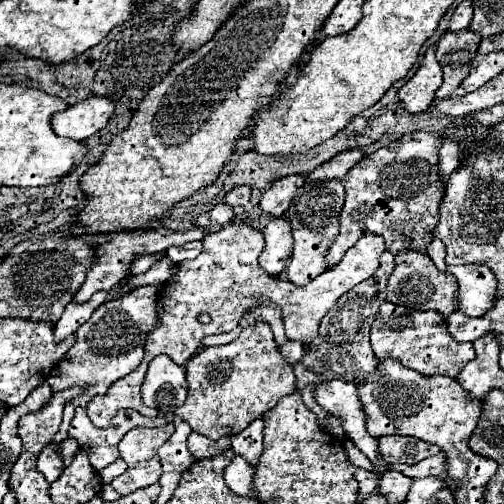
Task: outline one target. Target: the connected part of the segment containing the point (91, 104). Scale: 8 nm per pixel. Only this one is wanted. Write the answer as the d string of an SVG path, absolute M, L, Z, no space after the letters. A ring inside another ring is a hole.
M88 97L66 111L52 115L52 129L60 137L70 137L74 141L84 141L102 129L102 117L114 113L112 101L106 97Z

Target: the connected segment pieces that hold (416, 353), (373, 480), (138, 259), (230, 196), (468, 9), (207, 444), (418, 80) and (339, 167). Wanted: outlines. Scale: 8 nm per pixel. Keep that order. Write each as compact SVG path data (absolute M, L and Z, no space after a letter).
M384 301L380 305L380 311L376 313L376 321L370 329L370 343L378 361L384 361L384 357L392 357L400 361L404 367L414 369L426 377L440 373L456 379L462 367L474 359L474 345L452 339L444 315L440 315L438 311L408 309L404 305L394 305L390 301Z
M356 469L356 481L360 485L360 493L366 497L370 493L374 493L374 489L378 487L378 475L372 473L372 471L366 471L366 469Z
M152 253L152 255L134 255L132 263L130 263L130 273L138 275L138 273L146 273L156 261L160 261L164 257L164 253Z
M236 185L224 195L224 203L228 203L228 205L244 205L244 203L250 201L250 191L252 189L246 187L246 185Z
M462 1L456 7L456 11L454 11L454 15L452 15L450 23L448 23L448 31L456 33L456 31L466 29L470 25L470 19L472 19L472 3L470 1Z
M192 433L188 437L190 445L194 445L194 457L196 459L206 459L206 457L216 457L220 453L224 453L226 449L230 449L230 437L220 437L218 441L212 441L204 435Z
M428 47L418 71L410 77L404 87L400 87L398 97L406 105L410 113L426 111L432 101L436 89L442 85L442 67L436 61L436 47Z
M348 149L322 163L318 169L308 173L306 181L326 181L326 179L342 179L364 155L358 149Z

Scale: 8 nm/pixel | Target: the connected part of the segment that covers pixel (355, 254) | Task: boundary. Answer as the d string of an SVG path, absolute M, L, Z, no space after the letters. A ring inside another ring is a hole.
M228 223L226 227L208 233L204 237L202 253L192 261L182 261L178 265L178 271L158 287L158 299L156 299L156 313L158 313L158 325L148 333L146 345L144 345L144 359L130 375L124 379L118 379L110 385L110 389L104 395L92 397L92 401L86 405L88 417L96 427L108 427L110 419L118 413L118 409L130 407L142 415L156 417L158 411L144 405L140 397L140 387L146 375L148 363L156 355L166 354L176 364L184 365L194 353L198 353L202 339L218 333L232 331L240 319L250 313L254 307L260 307L262 303L274 303L282 311L282 321L286 327L286 337L290 341L300 341L304 345L312 343L318 337L318 325L322 317L328 313L328 309L334 305L334 301L358 285L360 281L368 279L378 269L380 253L384 251L384 237L380 235L364 235L354 247L350 247L342 261L330 269L326 269L320 277L310 281L304 287L298 287L282 277L270 277L260 265L258 255L264 249L264 235L262 231L246 225L246 223ZM202 313L210 315L210 323L198 321Z

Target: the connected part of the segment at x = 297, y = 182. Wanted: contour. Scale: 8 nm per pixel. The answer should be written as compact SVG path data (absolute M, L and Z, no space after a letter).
M286 175L280 177L278 181L272 183L270 189L266 189L262 193L260 199L260 209L270 213L272 217L280 217L284 215L284 211L288 209L288 205L292 203L296 191L300 189L300 185L304 185L304 179L300 175Z

